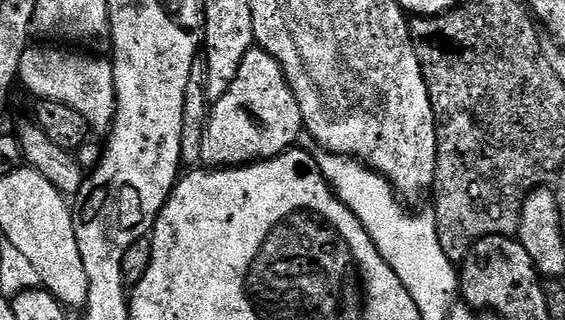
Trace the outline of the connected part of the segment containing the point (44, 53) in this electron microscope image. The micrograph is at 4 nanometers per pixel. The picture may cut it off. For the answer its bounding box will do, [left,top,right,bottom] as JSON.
[19,46,116,133]

